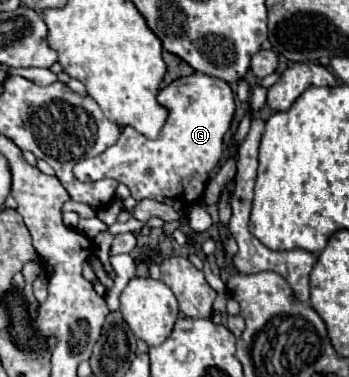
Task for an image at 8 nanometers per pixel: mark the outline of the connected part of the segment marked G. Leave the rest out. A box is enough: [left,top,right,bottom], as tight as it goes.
[73,72,235,214]

